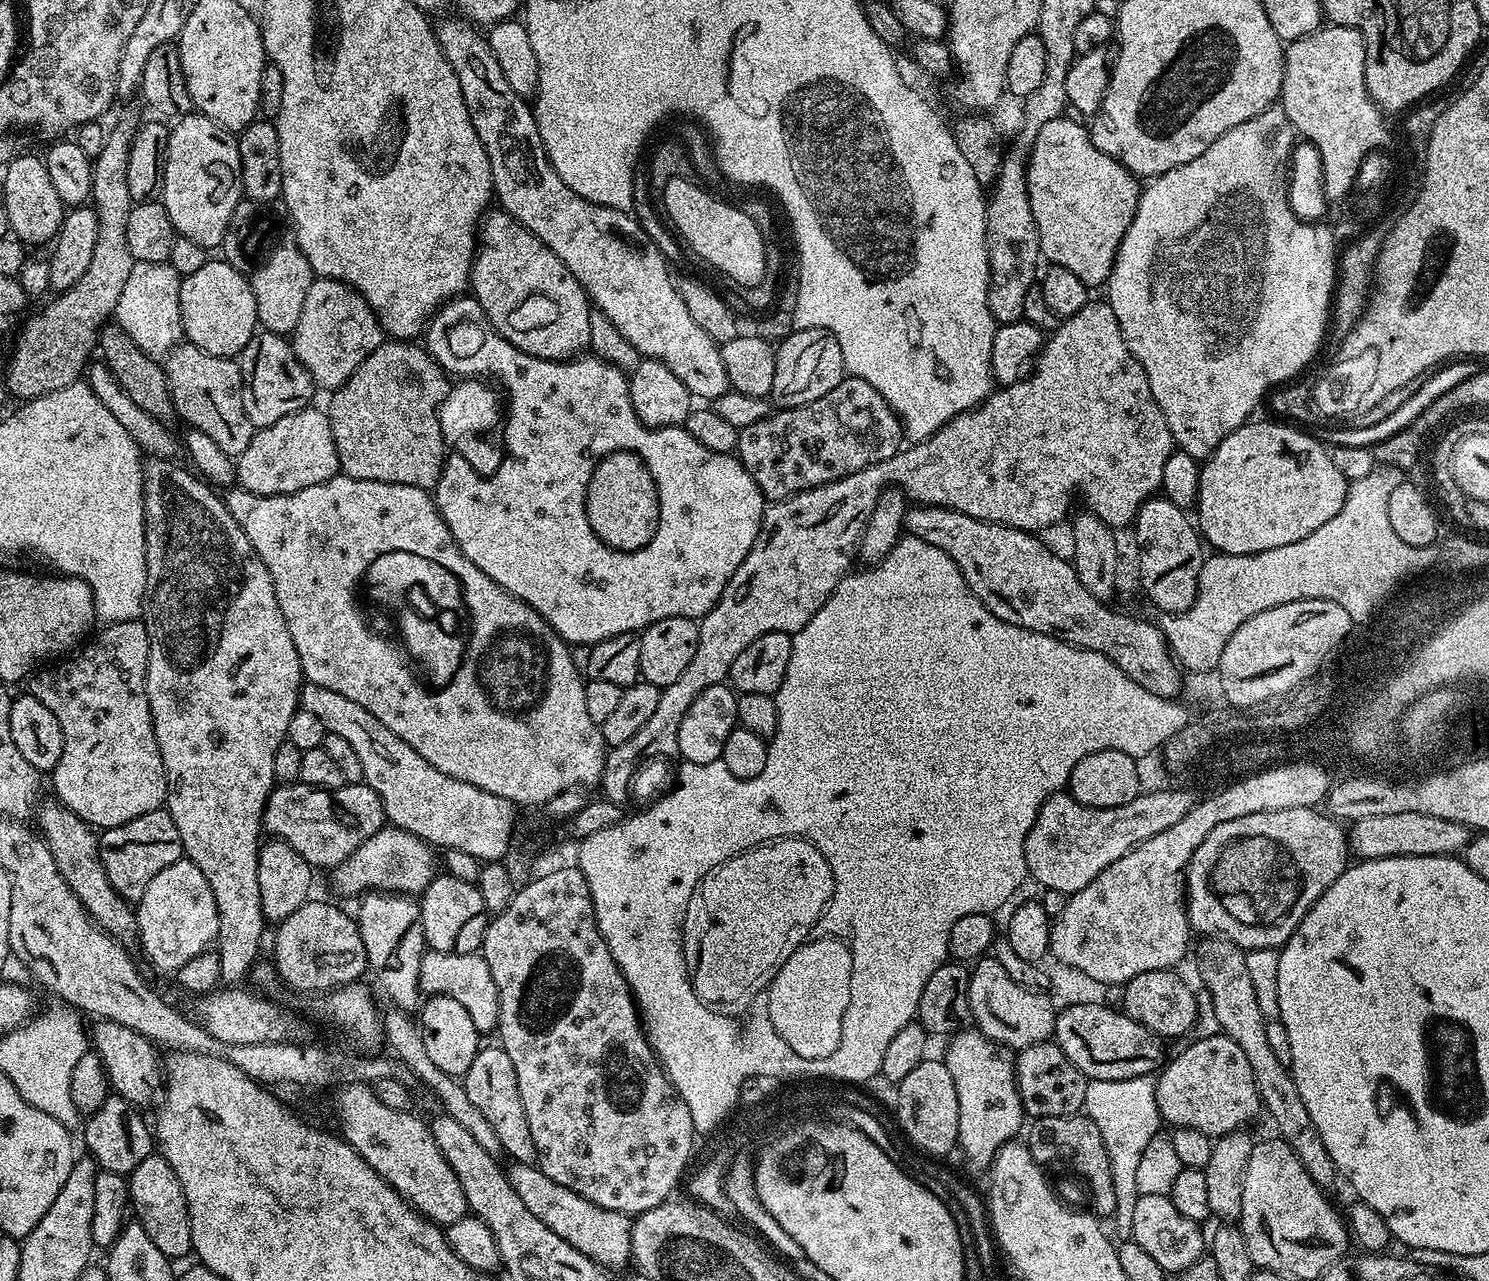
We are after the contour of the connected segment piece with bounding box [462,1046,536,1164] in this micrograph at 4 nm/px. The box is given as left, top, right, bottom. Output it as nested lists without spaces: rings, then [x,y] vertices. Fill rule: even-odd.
[[[499,1046],[481,1047],[476,1053],[474,1062],[470,1062],[470,1070],[462,1077],[466,1098],[474,1102],[474,1107],[490,1122],[494,1134],[498,1134],[498,1142],[502,1142],[505,1153],[517,1164],[536,1164],[536,1151],[534,1150],[534,1138],[530,1138],[530,1125],[526,1122],[526,1110],[522,1110],[522,1094],[518,1094],[518,1074],[514,1074],[514,1062],[510,1062],[510,1054]]]

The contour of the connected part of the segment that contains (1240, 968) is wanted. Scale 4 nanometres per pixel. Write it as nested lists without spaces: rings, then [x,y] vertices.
[[[1217,934],[1201,939],[1196,948],[1196,964],[1200,967],[1200,980],[1212,999],[1212,1012],[1220,1023],[1219,1031],[1229,1036],[1246,1053],[1250,1062],[1250,1070],[1254,1070],[1254,1082],[1260,1091],[1261,1105],[1272,1115],[1276,1123],[1279,1139],[1286,1141],[1294,1150],[1296,1157],[1302,1162],[1305,1170],[1314,1178],[1314,1182],[1325,1190],[1338,1180],[1338,1173],[1330,1154],[1326,1154],[1326,1146],[1322,1146],[1322,1138],[1310,1122],[1310,1114],[1302,1102],[1302,1094],[1298,1094],[1298,1086],[1294,1082],[1289,1065],[1278,1062],[1270,1041],[1266,1038],[1266,1019],[1258,1006],[1254,994],[1254,985],[1246,968],[1245,949]]]

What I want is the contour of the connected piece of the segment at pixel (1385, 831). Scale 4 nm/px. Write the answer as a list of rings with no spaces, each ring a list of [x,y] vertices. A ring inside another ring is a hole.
[[[1374,814],[1370,818],[1351,821],[1347,829],[1348,847],[1353,857],[1377,860],[1395,856],[1456,856],[1463,853],[1470,839],[1465,824],[1450,822],[1446,818],[1433,818],[1431,814]]]

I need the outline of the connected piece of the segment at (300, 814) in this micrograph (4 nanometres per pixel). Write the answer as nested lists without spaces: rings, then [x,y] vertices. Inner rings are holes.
[[[297,782],[273,787],[264,807],[263,831],[269,837],[285,840],[313,869],[320,870],[331,869],[345,860],[385,824],[382,798],[369,784],[345,782],[341,788],[329,790]]]

